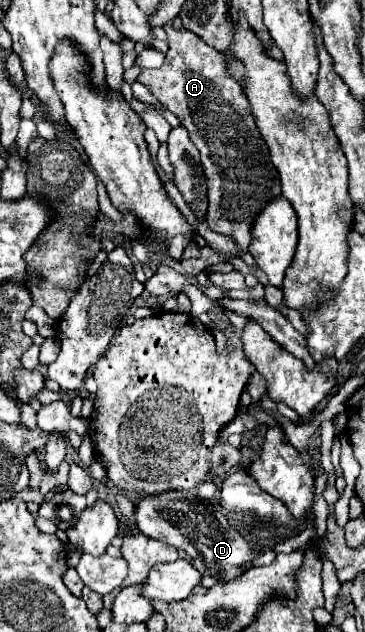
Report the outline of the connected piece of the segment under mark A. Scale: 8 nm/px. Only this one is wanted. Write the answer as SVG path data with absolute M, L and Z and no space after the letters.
M164 24L168 34L166 60L156 70L142 70L138 82L188 130L192 144L200 150L200 162L208 178L208 212L206 224L212 232L230 236L238 254L250 244L250 224L254 216L274 198L280 196L280 176L270 162L256 122L250 114L248 100L226 70L224 56L208 48L196 34Z

